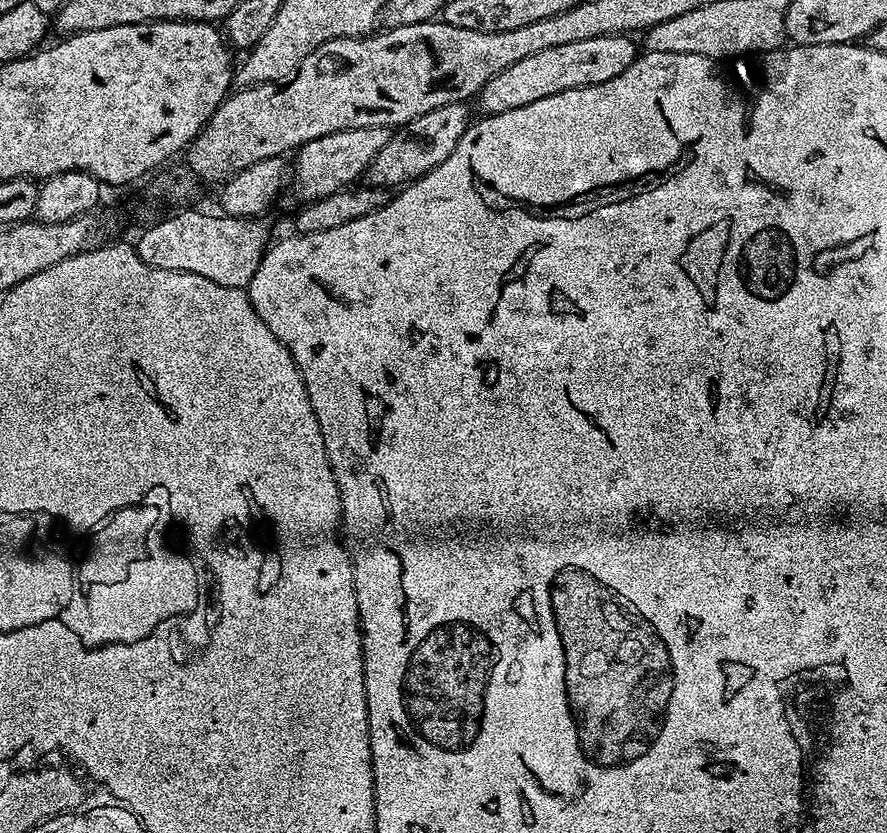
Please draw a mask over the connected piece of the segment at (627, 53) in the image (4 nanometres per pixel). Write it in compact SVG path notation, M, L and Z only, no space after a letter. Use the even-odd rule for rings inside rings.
M613 34L598 38L582 38L578 42L566 42L562 46L550 46L550 50L538 50L538 54L530 54L530 58L521 58L514 66L506 66L502 74L494 74L486 82L483 92L478 97L480 112L493 116L506 110L518 110L518 106L530 106L530 102L538 102L538 98L550 98L550 94L562 94L562 90L574 90L594 86L602 82L610 82L610 78L618 78L626 66L636 61L638 49L631 35Z

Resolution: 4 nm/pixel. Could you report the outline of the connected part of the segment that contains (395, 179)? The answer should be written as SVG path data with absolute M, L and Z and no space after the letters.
M464 102L438 106L438 110L430 110L430 114L422 114L422 118L414 118L400 125L389 135L386 146L378 150L378 158L374 158L374 162L368 167L367 183L392 190L422 178L427 172L434 170L434 166L442 166L442 162L450 158L454 146L458 146L462 134L468 128L470 123L468 107L469 105Z

